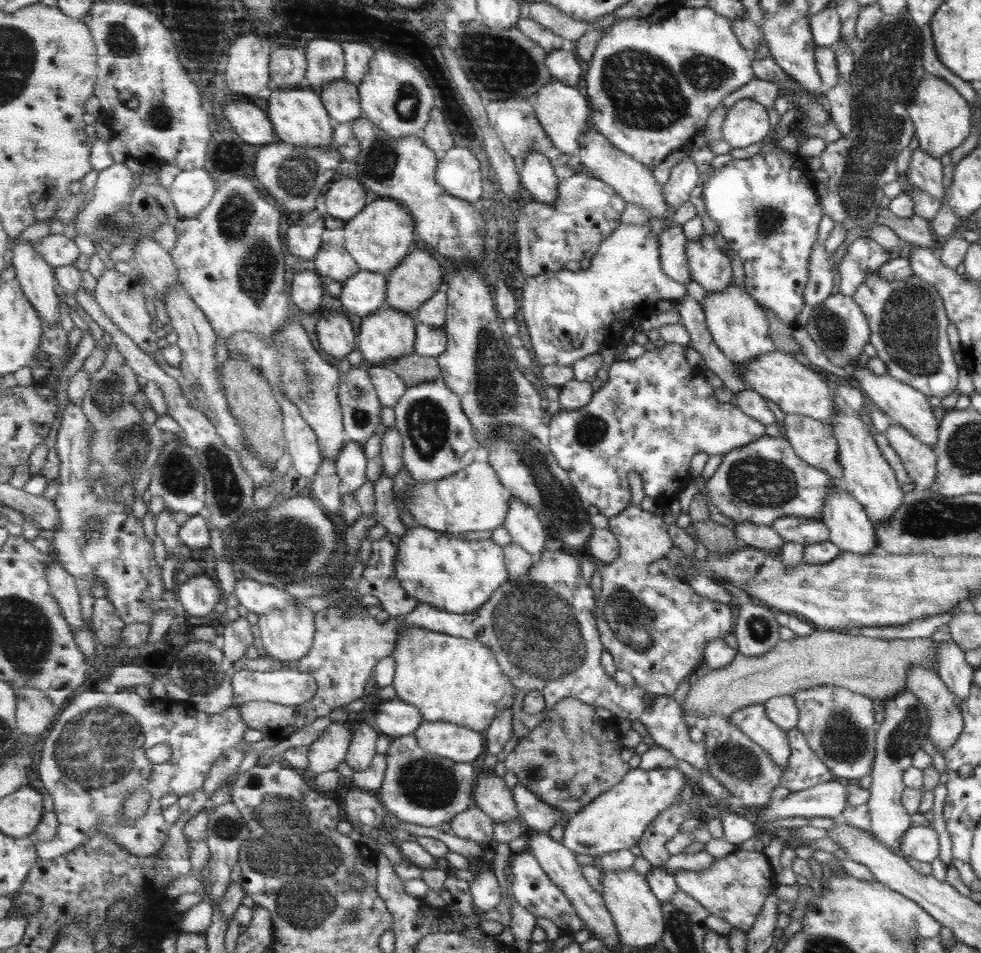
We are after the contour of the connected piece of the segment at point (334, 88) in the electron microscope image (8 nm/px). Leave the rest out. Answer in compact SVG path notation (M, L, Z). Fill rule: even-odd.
M346 79L323 86L319 94L335 121L352 123L365 116L358 88Z

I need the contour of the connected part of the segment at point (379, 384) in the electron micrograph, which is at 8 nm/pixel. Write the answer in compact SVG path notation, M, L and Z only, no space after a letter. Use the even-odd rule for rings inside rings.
M371 366L368 371L381 404L394 409L399 399L407 392L405 381L386 366Z

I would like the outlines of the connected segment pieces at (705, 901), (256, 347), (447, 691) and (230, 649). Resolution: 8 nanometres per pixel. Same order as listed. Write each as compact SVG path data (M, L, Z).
M739 849L714 859L707 870L679 869L673 875L679 888L699 901L710 914L745 933L755 922L765 897L777 886L775 874L762 852Z
M293 316L291 322L274 336L272 343L264 341L257 333L243 331L236 332L235 335L224 340L224 344L228 350L238 350L256 364L272 384L277 396L280 394L280 384L282 384L286 397L298 406L303 418L316 432L322 455L336 462L340 452L350 440L344 424L342 401L339 398L341 374L313 346L301 320Z
M409 624L401 630L397 640L393 656L397 663L396 675L392 684L396 698L419 708L425 721L442 720L485 733L502 710L506 710L508 706L513 707L516 701L516 686L503 672L495 653L482 642L449 636Z
M239 617L233 622L226 622L223 635L220 637L221 647L229 662L237 662L247 654L247 648L253 644L251 624L247 618Z

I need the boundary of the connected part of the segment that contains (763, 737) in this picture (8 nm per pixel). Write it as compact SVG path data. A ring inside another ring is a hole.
M747 705L733 711L728 719L735 728L741 729L755 744L764 749L775 766L785 770L790 755L786 733L766 716L763 705Z

